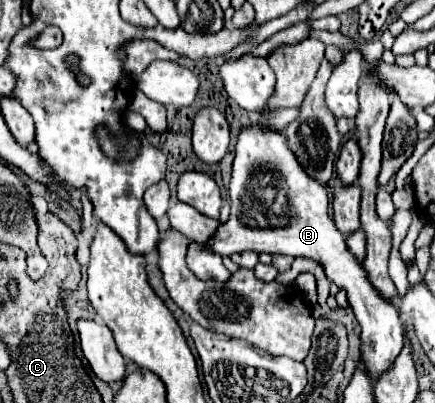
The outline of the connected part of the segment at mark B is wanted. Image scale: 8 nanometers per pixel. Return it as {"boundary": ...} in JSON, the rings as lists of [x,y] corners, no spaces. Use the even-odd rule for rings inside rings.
{"boundary":[[[256,124],[240,132],[240,138],[236,144],[236,160],[232,166],[232,180],[230,180],[230,204],[232,204],[232,212],[228,222],[220,224],[216,234],[206,244],[200,244],[200,246],[220,256],[230,256],[244,250],[266,252],[264,248],[268,248],[268,254],[306,256],[306,258],[314,258],[322,262],[326,276],[336,286],[342,286],[348,292],[348,302],[356,314],[356,320],[360,322],[360,328],[362,328],[360,362],[364,370],[368,372],[372,380],[378,380],[384,372],[388,372],[390,366],[394,366],[394,360],[398,358],[398,352],[404,346],[404,326],[398,316],[398,310],[394,308],[394,304],[384,300],[374,290],[360,262],[356,262],[356,258],[348,252],[344,244],[344,234],[334,226],[334,222],[328,216],[326,188],[318,184],[316,180],[312,180],[310,176],[306,176],[306,172],[298,166],[294,154],[290,154],[290,148],[286,146],[284,134],[258,128]],[[264,168],[274,170],[276,180],[282,179],[282,190],[286,190],[287,205],[290,205],[290,224],[274,228],[274,230],[250,230],[250,226],[242,226],[242,222],[238,222],[238,198],[242,198],[242,190],[246,190],[246,182],[261,175]]]}

